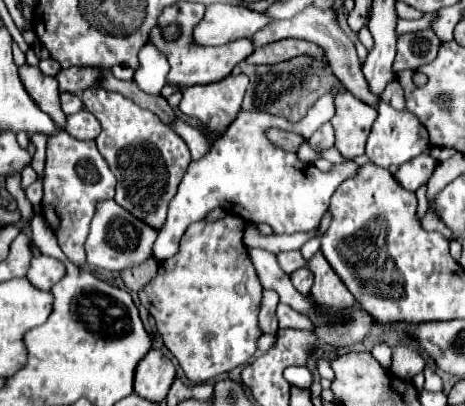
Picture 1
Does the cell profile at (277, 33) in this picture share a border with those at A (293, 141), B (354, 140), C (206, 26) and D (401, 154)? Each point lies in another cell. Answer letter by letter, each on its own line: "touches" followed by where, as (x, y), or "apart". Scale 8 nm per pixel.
A: apart
B: touches (359, 98)
C: touches (260, 29)
D: touches (390, 106)

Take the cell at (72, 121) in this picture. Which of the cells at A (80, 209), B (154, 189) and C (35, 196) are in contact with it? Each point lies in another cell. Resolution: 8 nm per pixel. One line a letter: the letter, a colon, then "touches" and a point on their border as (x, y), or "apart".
A: touches (77, 138)
B: touches (96, 118)
C: apart

